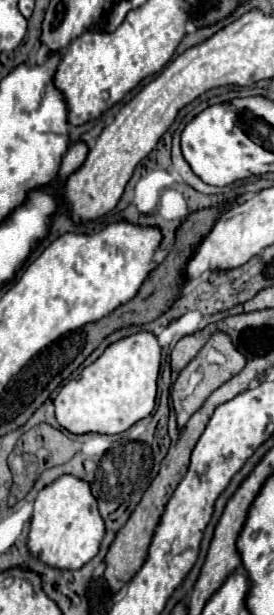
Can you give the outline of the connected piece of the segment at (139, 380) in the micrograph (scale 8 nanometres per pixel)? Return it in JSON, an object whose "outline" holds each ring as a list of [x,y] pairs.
{"outline":[[[135,332],[105,348],[105,352],[81,370],[75,382],[67,382],[55,398],[55,416],[61,428],[73,434],[119,434],[131,428],[155,408],[161,346],[151,332]]]}

